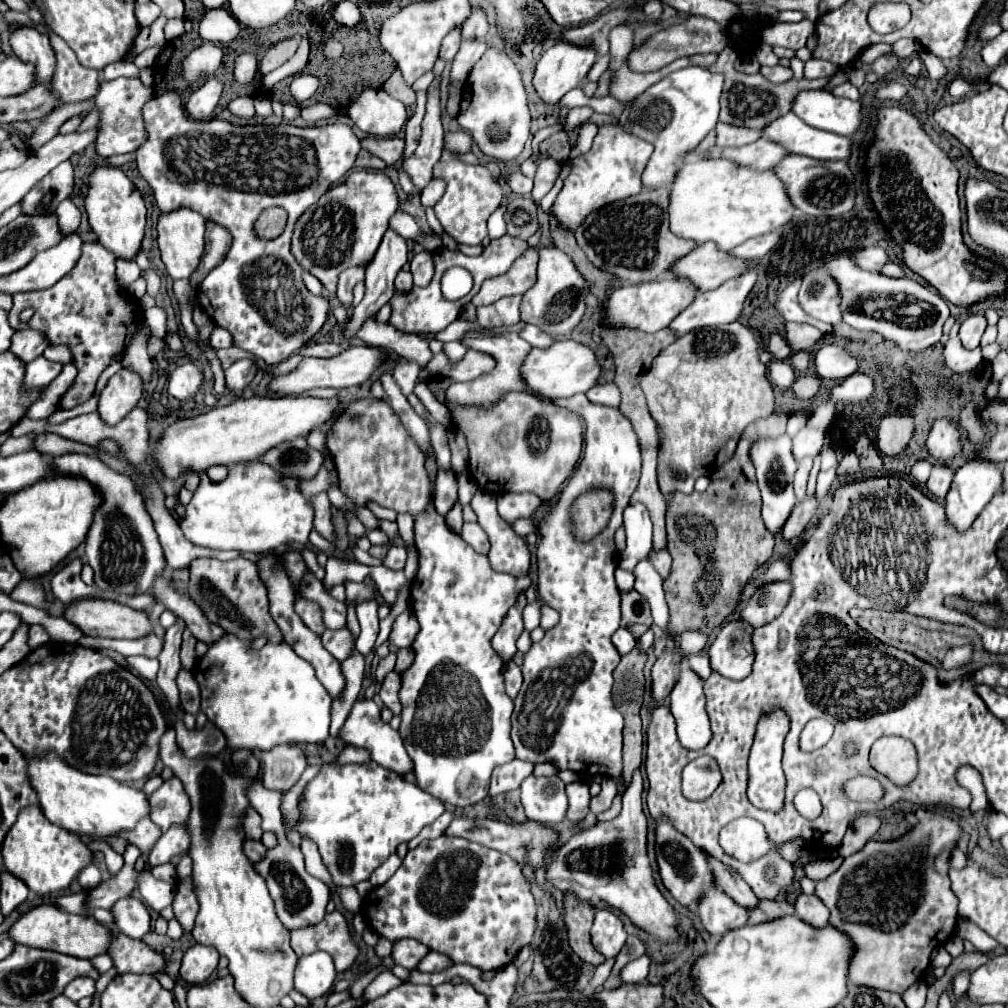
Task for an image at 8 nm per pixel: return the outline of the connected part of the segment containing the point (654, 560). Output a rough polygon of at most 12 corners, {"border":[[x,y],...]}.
{"border":[[665,548],[661,554],[651,552],[649,560],[661,578],[669,574],[671,556]]}

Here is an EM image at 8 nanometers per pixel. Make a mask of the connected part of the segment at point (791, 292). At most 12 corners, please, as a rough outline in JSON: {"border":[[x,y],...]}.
{"border":[[795,278],[775,302],[785,322],[809,324],[799,306],[803,278]]}

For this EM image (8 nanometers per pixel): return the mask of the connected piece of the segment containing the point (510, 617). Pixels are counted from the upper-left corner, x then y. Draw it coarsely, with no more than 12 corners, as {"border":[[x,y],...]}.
{"border":[[525,590],[509,608],[497,634],[495,652],[507,662],[517,652],[515,642],[523,632],[521,610],[527,604]]}

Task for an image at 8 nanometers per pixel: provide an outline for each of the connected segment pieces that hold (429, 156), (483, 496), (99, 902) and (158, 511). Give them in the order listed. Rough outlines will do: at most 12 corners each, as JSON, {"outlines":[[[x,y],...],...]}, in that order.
{"outlines":[[[439,78],[427,90],[423,136],[401,162],[419,196],[443,152]],[[495,496],[471,500],[491,550],[489,564],[515,578],[529,572],[529,548],[499,516]],[[129,844],[123,870],[89,892],[89,914],[111,908],[139,888],[135,860],[139,850]],[[155,480],[145,502],[165,560],[173,570],[187,568],[197,556],[236,559],[239,551],[201,550],[183,540],[179,524],[165,508]]]}

